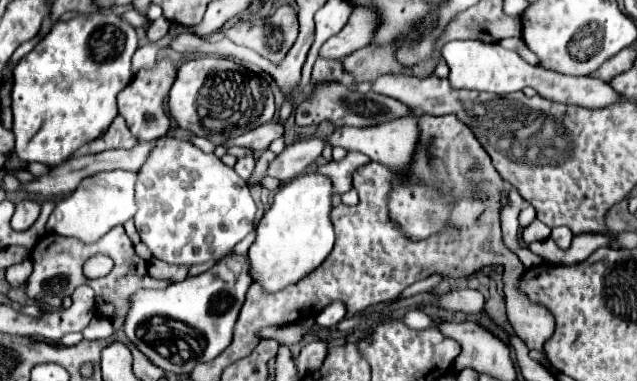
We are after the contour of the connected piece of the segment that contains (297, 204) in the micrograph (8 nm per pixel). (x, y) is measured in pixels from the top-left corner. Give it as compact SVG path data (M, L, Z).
M311 171L311 173L299 175L293 181L289 181L287 185L283 185L279 189L279 193L275 195L271 209L259 221L257 237L255 237L253 245L249 247L247 261L249 261L249 275L251 275L253 283L259 283L261 289L267 293L275 293L275 291L281 291L281 289L297 283L311 271L315 271L325 261L325 257L331 253L333 243L335 243L335 231L333 231L329 213L331 213L331 181L327 177Z

